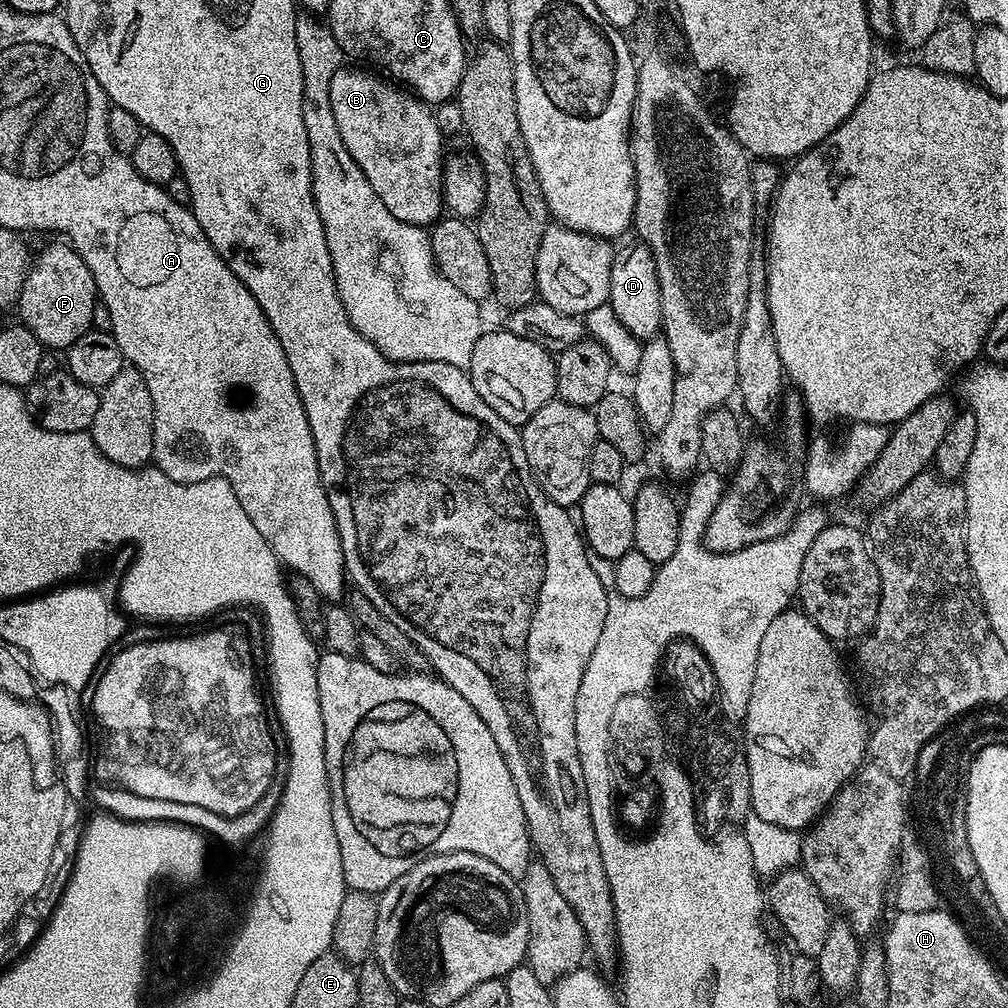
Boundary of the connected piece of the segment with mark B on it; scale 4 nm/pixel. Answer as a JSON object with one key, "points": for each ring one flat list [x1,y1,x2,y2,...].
{"points":[[341,66,330,82,330,106,334,110,334,122,338,122,338,132,342,134,342,142,346,142,346,150,350,150,350,158,358,162,362,174,366,174,366,182,374,186,374,194,382,198,382,206,386,206,386,210,390,210,394,218,407,224,421,226,435,224,441,219,446,208,444,202,444,157,446,155,444,143,446,140,436,121,435,111,411,91,363,67,348,67]]}

